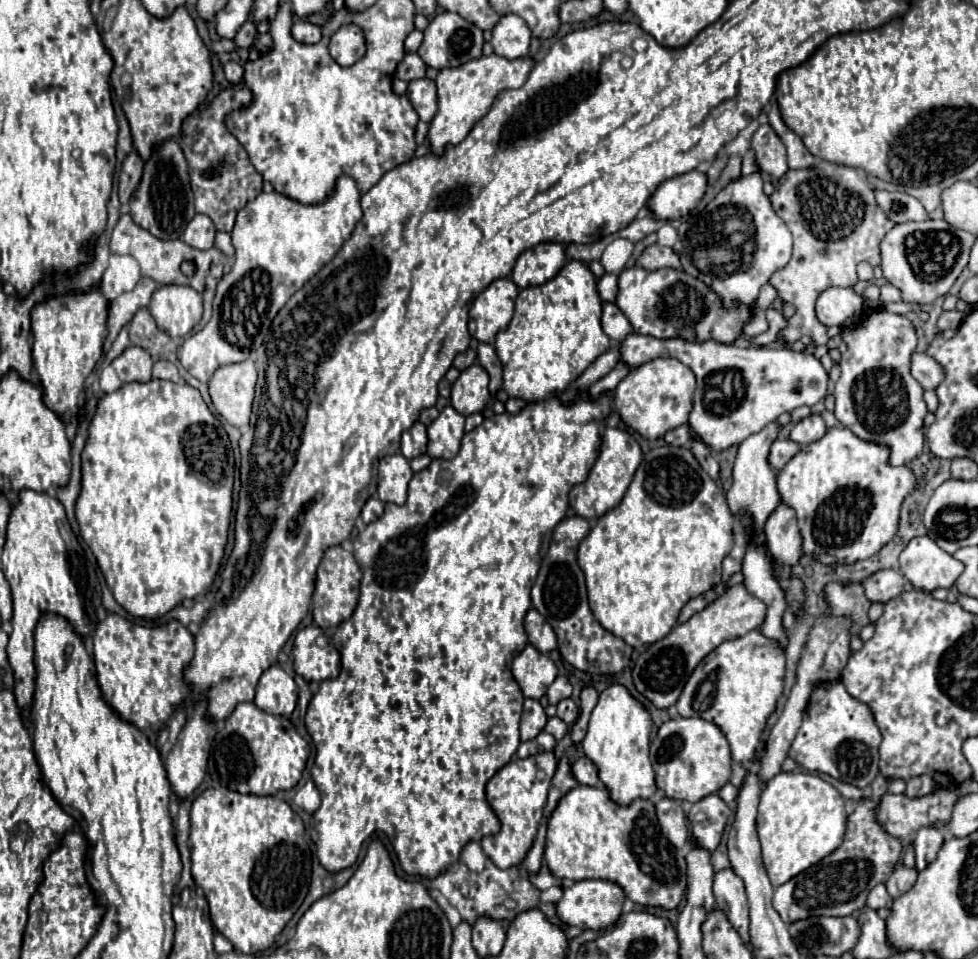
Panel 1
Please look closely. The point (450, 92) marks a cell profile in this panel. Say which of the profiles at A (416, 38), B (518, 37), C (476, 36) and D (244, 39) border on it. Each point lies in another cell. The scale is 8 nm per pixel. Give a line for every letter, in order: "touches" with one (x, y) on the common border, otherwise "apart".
A: apart
B: touches (508, 58)
C: touches (460, 65)
D: apart

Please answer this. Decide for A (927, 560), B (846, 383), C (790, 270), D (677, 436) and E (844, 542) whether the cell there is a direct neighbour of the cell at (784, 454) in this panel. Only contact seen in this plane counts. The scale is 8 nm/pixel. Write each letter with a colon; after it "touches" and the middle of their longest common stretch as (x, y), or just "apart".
A: apart
B: apart
C: apart
D: apart
E: touches (789, 459)

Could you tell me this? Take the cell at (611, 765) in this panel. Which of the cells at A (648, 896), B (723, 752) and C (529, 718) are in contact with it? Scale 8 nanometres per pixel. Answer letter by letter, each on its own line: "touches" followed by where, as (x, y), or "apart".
A: touches (622, 805)
B: touches (652, 767)
C: apart

